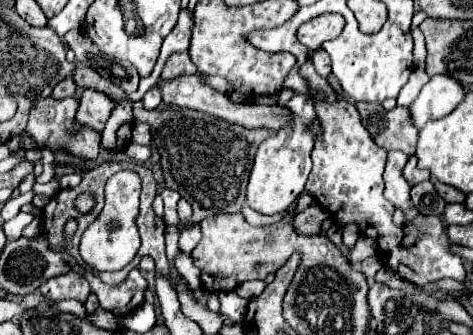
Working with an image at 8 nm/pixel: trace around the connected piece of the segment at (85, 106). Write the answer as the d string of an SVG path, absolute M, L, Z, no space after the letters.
M84 89L78 95L78 103L80 105L78 105L78 111L74 117L76 125L102 133L112 109L114 109L114 103L104 93L98 93L92 89Z

